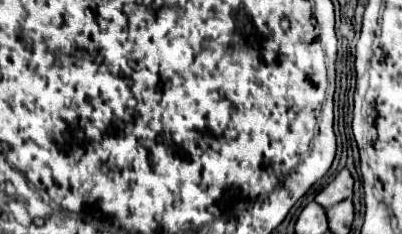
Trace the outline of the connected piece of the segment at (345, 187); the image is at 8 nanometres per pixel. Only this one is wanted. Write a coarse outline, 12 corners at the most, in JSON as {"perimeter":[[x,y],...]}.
{"perimeter":[[349,169],[315,197],[323,207],[333,207],[353,195],[353,177]]}

